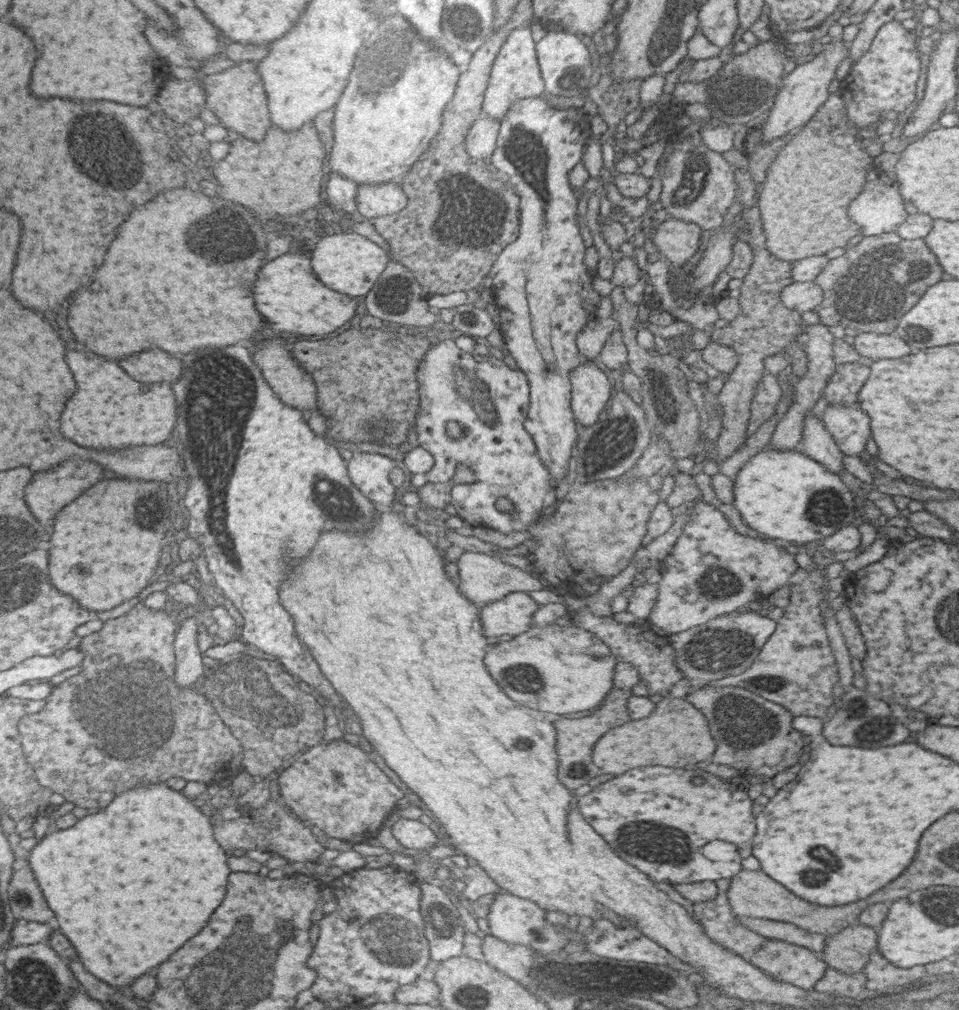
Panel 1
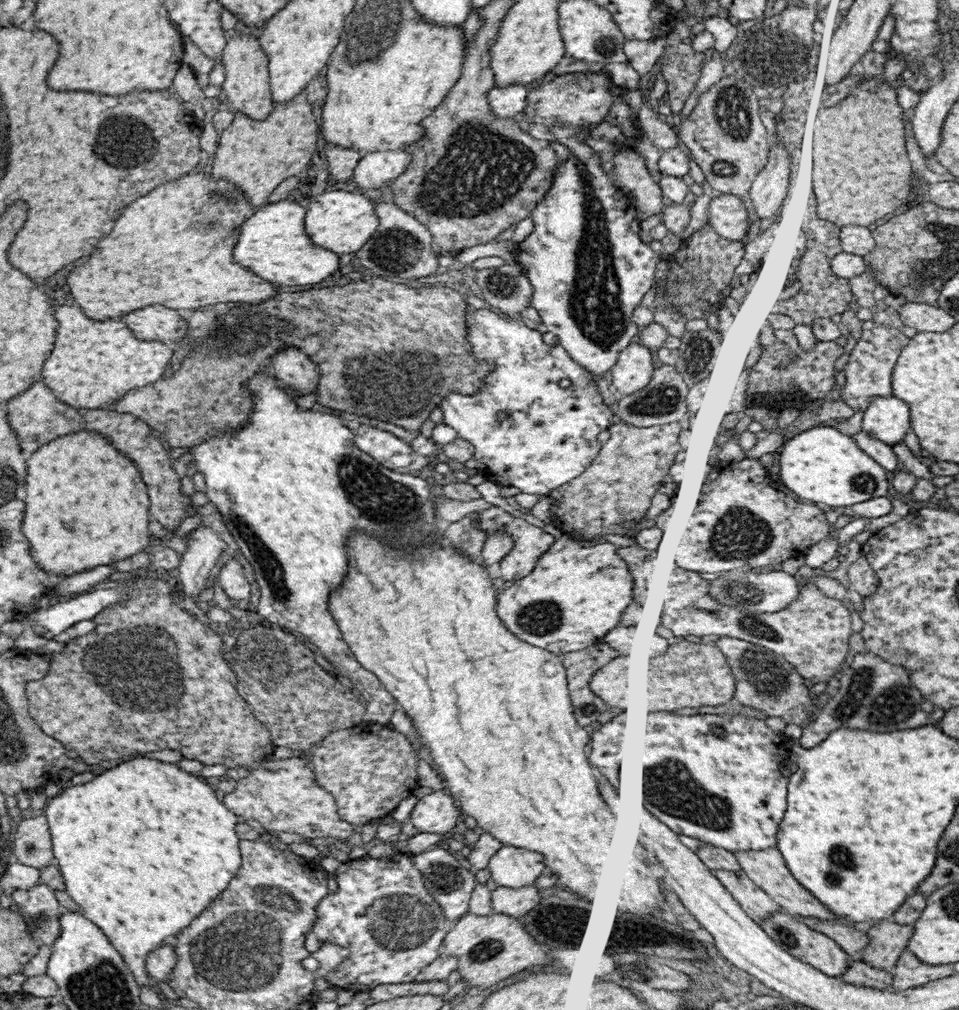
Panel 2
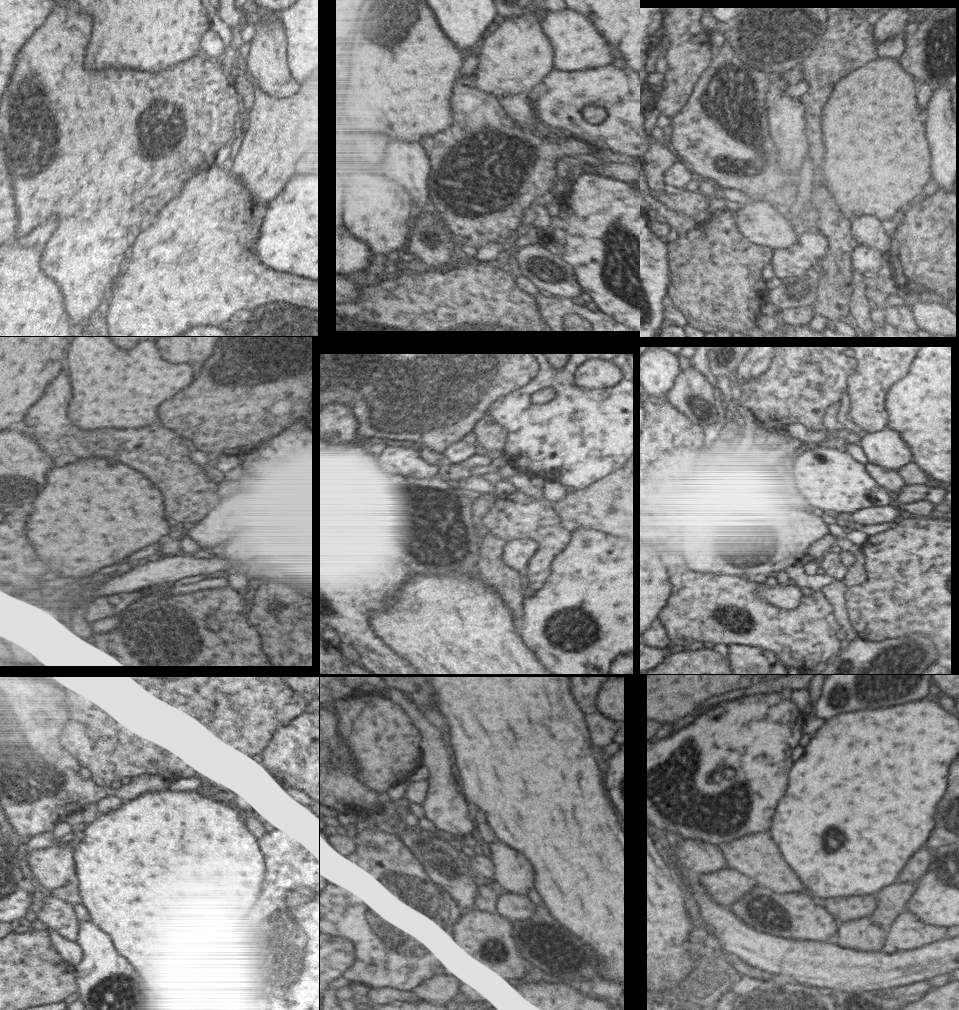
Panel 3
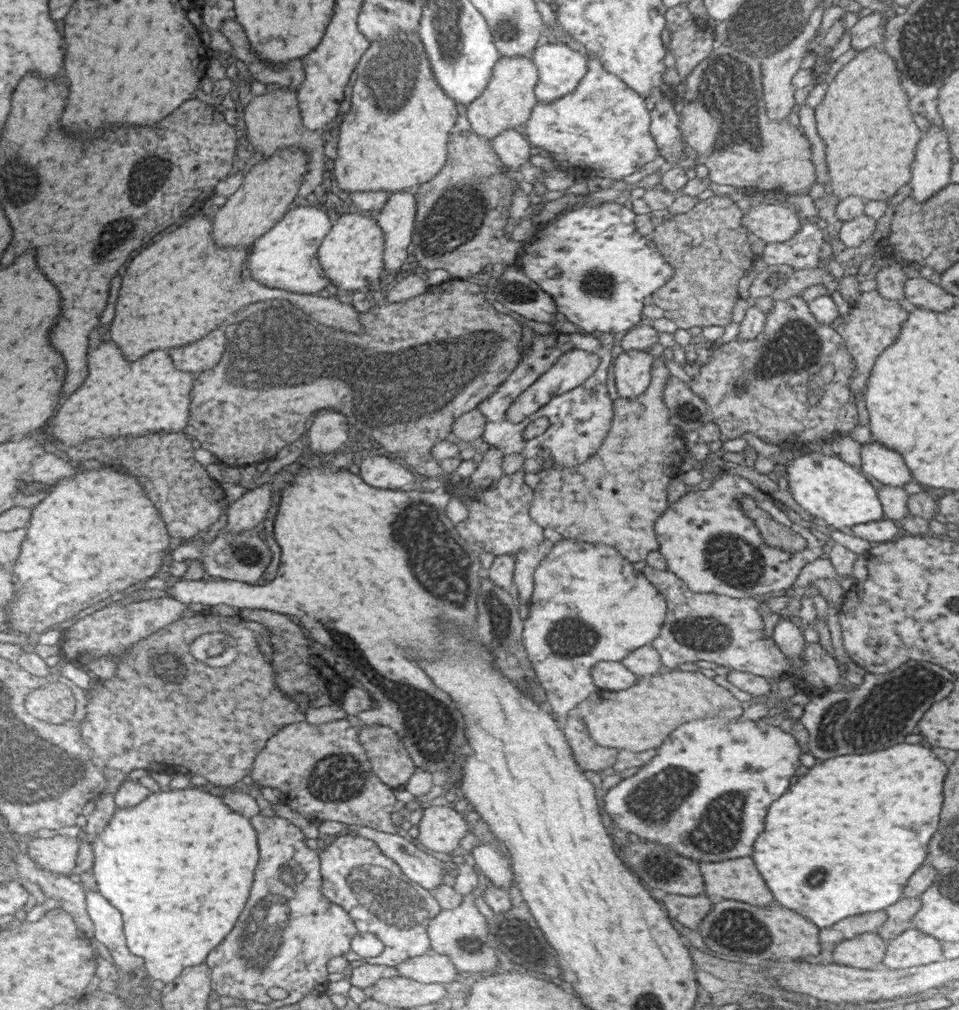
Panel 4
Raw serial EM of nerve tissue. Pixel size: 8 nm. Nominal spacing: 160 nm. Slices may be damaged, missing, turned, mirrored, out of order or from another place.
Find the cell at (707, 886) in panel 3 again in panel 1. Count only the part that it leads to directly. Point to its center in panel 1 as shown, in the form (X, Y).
(715, 915)

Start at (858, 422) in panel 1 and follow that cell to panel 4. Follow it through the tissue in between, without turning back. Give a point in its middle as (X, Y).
(886, 467)

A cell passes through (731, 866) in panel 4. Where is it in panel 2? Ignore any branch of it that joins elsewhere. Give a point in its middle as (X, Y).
(769, 872)

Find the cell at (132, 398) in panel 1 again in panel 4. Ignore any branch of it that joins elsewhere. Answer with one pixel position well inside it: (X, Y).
(122, 398)

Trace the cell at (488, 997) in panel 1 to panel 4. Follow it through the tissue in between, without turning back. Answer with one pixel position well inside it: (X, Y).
(460, 933)

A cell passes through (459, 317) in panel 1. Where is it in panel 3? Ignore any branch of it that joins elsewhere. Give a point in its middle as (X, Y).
(542, 268)

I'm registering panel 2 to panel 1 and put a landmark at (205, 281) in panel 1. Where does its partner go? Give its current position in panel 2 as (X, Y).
(198, 237)

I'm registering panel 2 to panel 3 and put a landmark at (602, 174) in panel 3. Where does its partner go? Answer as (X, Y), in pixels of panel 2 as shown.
(590, 180)

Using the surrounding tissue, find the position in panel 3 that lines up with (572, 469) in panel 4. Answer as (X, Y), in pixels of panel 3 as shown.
(601, 472)

